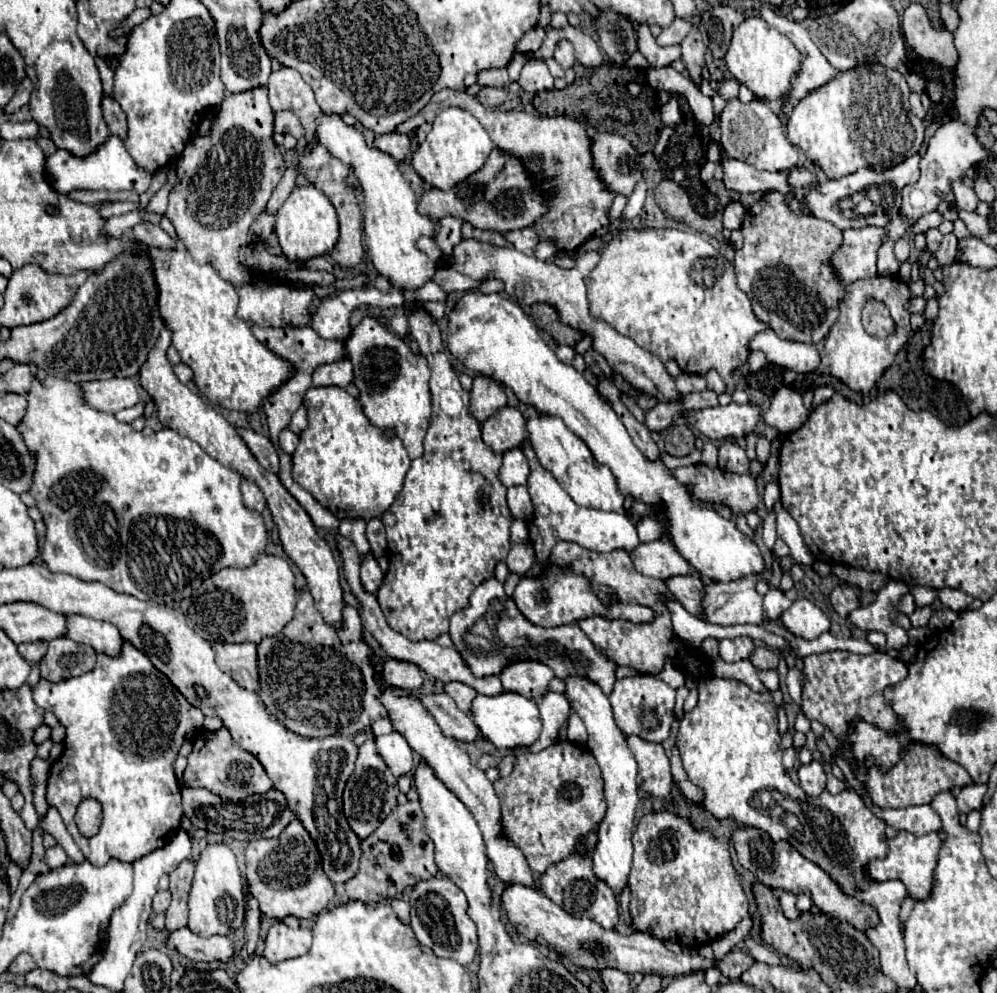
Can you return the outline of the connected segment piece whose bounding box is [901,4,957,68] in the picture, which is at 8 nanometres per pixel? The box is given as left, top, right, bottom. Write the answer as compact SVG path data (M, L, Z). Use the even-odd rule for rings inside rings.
M909 4L901 18L901 30L905 42L923 58L947 68L955 68L957 50L953 46L953 34L947 28L933 28L927 12L921 4Z

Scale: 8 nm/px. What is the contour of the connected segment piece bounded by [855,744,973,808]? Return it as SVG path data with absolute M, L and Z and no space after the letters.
M911 744L903 754L901 762L893 766L887 774L883 774L877 766L865 770L865 766L855 766L857 778L865 784L869 796L879 808L907 808L915 804L929 804L935 794L951 790L953 786L969 786L973 784L971 776L957 762L941 756L933 746Z

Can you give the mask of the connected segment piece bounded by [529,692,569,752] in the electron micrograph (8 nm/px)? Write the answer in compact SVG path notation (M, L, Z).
M549 692L539 702L539 710L541 710L541 720L543 720L543 730L541 730L539 740L529 748L531 752L541 752L559 740L561 728L569 716L569 702L563 694Z

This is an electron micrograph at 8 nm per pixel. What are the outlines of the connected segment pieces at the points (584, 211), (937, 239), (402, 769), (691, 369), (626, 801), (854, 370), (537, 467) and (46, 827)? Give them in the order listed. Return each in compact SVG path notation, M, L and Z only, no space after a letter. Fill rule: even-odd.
M447 88L437 92L431 98L431 104L425 106L417 116L399 124L395 132L407 134L411 130L417 130L423 122L433 122L433 118L443 108L449 108L449 106L457 106L471 112L489 132L495 146L501 148L503 152L509 152L521 158L527 170L535 174L537 186L551 194L549 212L533 226L539 232L541 240L557 240L561 250L571 250L581 246L585 240L589 240L593 232L607 222L607 210L615 194L605 188L605 184L597 178L593 170L591 136L587 134L587 126L583 122L565 118L565 116L555 116L555 118L531 116L527 112L517 112L517 110L501 112L501 110L485 108L475 96Z
M931 228L931 230L927 230L927 232L925 232L925 236L927 236L927 250L935 254L935 252L937 252L937 248L939 248L939 244L941 244L943 234L941 234L937 228Z
M391 732L387 736L375 736L375 748L395 776L409 774L415 768L413 750L399 732Z
M627 228L617 232L601 250L599 264L587 276L591 316L627 334L659 360L675 360L683 372L705 376L715 368L723 378L729 376L747 362L749 338L765 330L767 324L755 318L747 294L737 286L733 266L709 241L697 232L673 228Z
M579 676L565 678L565 684L567 684L567 696L571 700L571 706L575 708L575 712L581 716L581 720L587 726L587 732L589 732L587 748L597 758L597 764L605 780L607 814L599 824L599 844L595 846L595 852L593 852L593 872L599 880L603 880L615 892L615 896L619 896L623 888L627 886L627 878L631 870L631 852L633 852L631 834L635 828L635 822L633 822L635 806L639 802L637 782L635 782L637 762L627 746L625 734L617 728L613 720L609 698L601 692L601 688L589 682L587 678L579 678Z
M875 276L867 280L855 280L845 286L845 298L839 302L839 318L831 326L829 336L825 338L825 352L821 352L821 364L819 372L831 374L845 382L851 390L869 394L869 390L875 386L875 382L883 376L883 372L893 364L899 350L905 348L905 344L911 338L911 326L909 326L909 312L905 308L905 302L911 298L909 286L901 282L899 278L887 278L887 276ZM869 298L881 300L889 310L897 324L897 332L885 340L869 336L861 326L861 310L867 304Z
M527 442L523 444L523 452L525 452L529 466L531 466L527 488L533 498L533 506L535 506L535 516L529 522L529 532L531 532L529 540L535 548L539 562L549 560L551 548L561 540L575 542L587 550L593 550L593 552L611 552L617 548L631 552L633 548L639 546L635 524L625 514L605 512L605 510L595 510L595 508L585 508L585 506L575 504L573 498L559 486L559 482L537 462L535 452L531 450L531 446Z
M51 806L47 808L47 814L41 818L39 828L41 828L43 832L49 832L49 834L57 840L57 844L71 856L73 862L83 862L83 860L85 860L85 856L81 854L81 850L79 850L77 844L73 842L71 834L67 832L65 824L61 822L61 816L59 816L57 808L51 808Z

